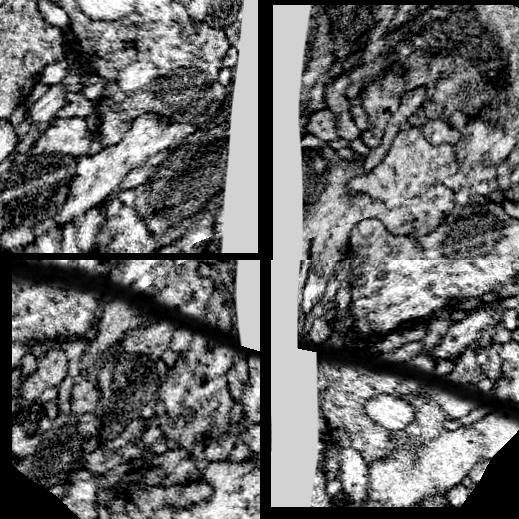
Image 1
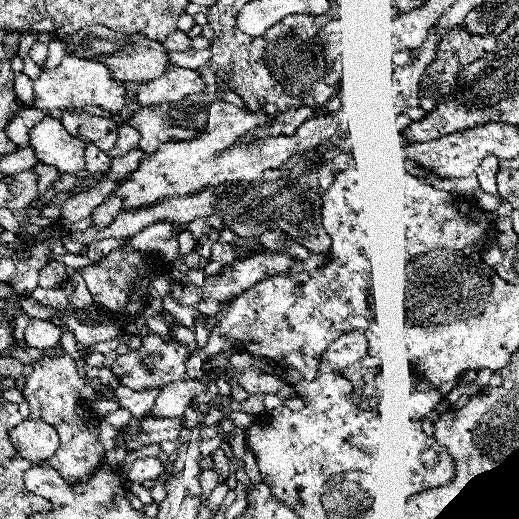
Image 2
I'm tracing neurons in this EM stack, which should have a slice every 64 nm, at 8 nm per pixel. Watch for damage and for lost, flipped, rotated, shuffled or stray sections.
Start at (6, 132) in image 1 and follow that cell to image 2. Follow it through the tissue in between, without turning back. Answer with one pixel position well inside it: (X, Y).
(78, 83)

